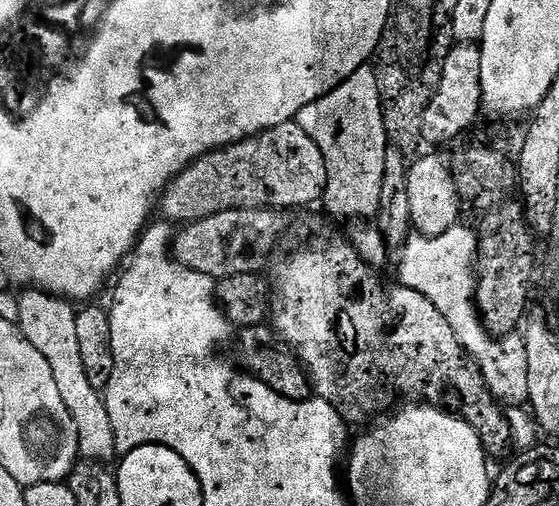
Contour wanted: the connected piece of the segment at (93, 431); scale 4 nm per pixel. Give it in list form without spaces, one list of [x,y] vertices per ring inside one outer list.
[[[28,288],[19,295],[19,327],[20,331],[46,356],[46,364],[50,364],[50,372],[54,376],[54,381],[58,387],[58,393],[62,395],[62,400],[66,404],[70,417],[74,419],[74,425],[78,428],[78,448],[80,449],[80,458],[90,462],[111,463],[111,458],[117,457],[116,445],[114,444],[114,428],[110,424],[110,412],[108,403],[101,391],[90,384],[86,377],[86,367],[82,364],[82,355],[80,345],[78,344],[78,331],[76,328],[76,311],[77,307],[67,298],[58,298],[55,294],[48,294],[45,290]]]

